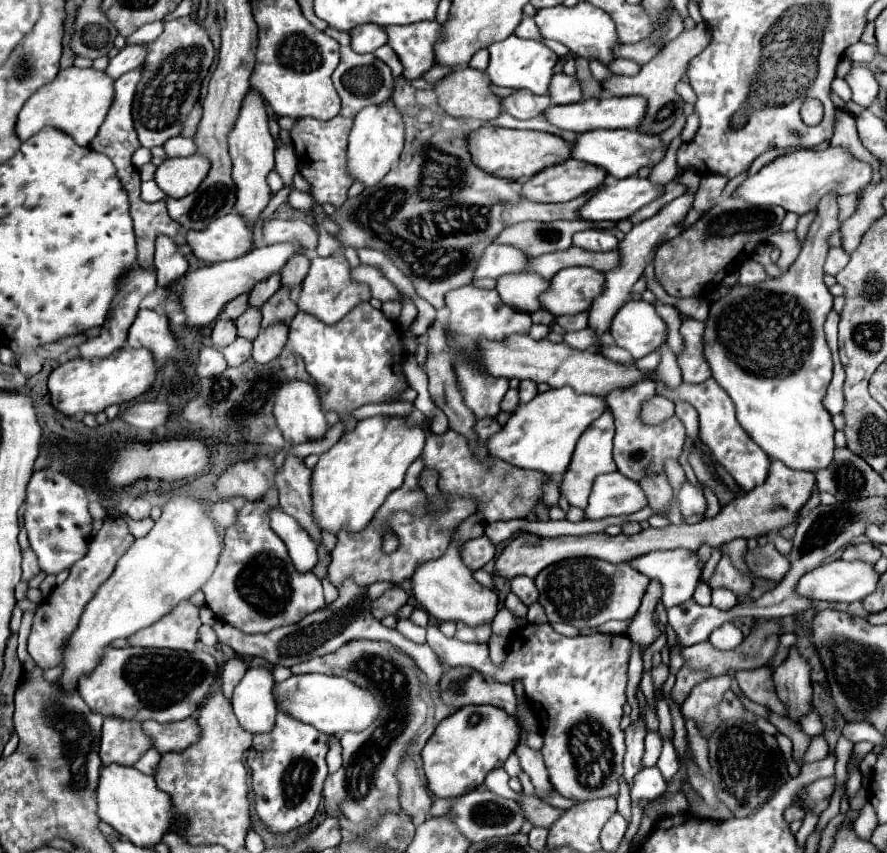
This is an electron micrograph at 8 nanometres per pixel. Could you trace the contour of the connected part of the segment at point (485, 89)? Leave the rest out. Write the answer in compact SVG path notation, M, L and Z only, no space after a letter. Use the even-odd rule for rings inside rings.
M472 67L456 69L436 85L440 107L452 117L470 117L480 121L496 119L502 111L502 99L490 89L486 73Z

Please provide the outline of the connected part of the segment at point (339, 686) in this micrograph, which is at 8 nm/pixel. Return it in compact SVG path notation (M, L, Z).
M294 675L284 683L276 683L274 697L278 701L278 707L284 709L288 715L296 717L298 721L314 725L318 731L328 735L342 735L346 731L364 731L368 725L374 723L378 717L380 705L374 693L370 693L364 687L358 687L356 683L344 679L344 677L332 677L332 675Z

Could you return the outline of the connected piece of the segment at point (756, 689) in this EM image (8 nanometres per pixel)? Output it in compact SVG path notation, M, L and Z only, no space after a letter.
M760 667L754 671L738 671L736 681L750 701L766 705L768 709L772 709L778 715L786 713L786 709L780 705L780 701L776 701L776 691L772 689L770 667Z

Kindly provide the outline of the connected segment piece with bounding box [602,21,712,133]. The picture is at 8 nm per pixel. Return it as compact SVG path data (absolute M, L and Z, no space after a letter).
M702 21L694 29L686 29L684 33L680 33L680 37L666 43L656 53L656 57L642 67L642 71L638 75L634 75L634 77L614 75L608 81L604 81L602 87L608 89L614 95L642 95L642 97L646 97L648 99L648 113L646 113L646 119L644 119L644 123L640 127L644 131L648 131L648 133L662 133L676 121L678 113L684 107L684 99L676 93L676 83L684 77L688 63L708 47L710 39L712 39L712 31Z

